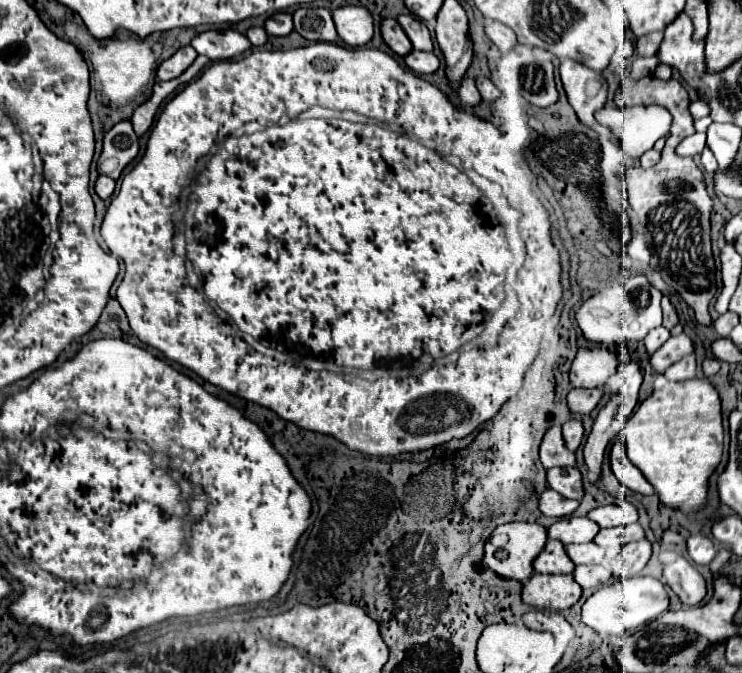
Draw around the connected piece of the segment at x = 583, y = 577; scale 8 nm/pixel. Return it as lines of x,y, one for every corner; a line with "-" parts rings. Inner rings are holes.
577,566
573,576
581,588
597,588
611,578
611,572
603,566

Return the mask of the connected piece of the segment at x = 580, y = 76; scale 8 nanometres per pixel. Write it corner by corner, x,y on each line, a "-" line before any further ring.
565,58
561,60
561,80
567,92
569,104
577,112
579,120
585,126
591,126
595,132
611,134
609,128
601,126
595,120
595,112
605,106
609,96
609,86
603,74
597,70
589,72
589,68
583,66
581,62

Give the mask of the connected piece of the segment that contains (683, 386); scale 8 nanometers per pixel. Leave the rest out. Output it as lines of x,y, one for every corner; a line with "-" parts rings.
707,378
669,382
653,390
623,424
621,436
631,462
653,484
663,504
683,512
705,506
707,480
723,454
721,400

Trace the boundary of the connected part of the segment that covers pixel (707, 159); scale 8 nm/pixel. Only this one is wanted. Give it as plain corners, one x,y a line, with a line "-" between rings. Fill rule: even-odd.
705,147
702,151
700,163
707,172
715,172
717,170
717,160
708,147

